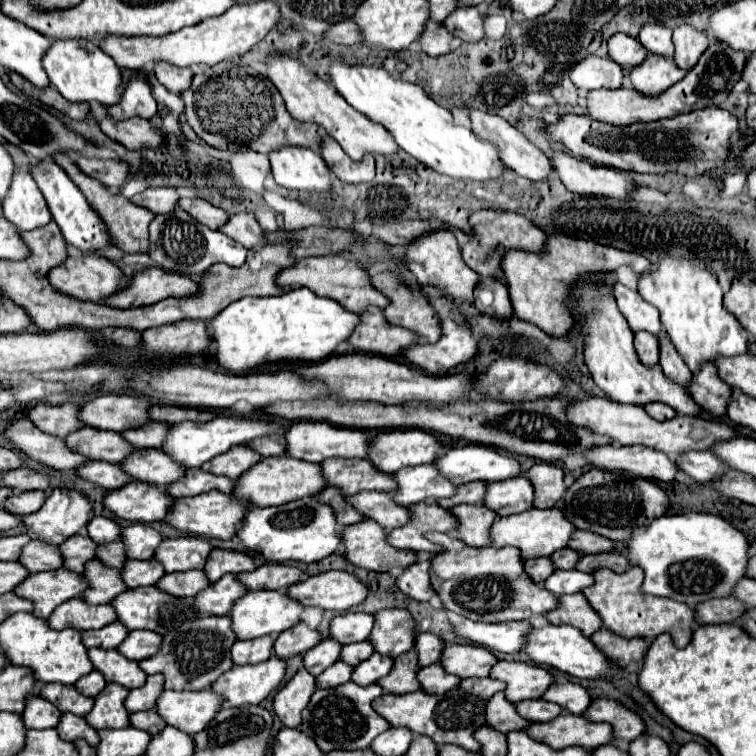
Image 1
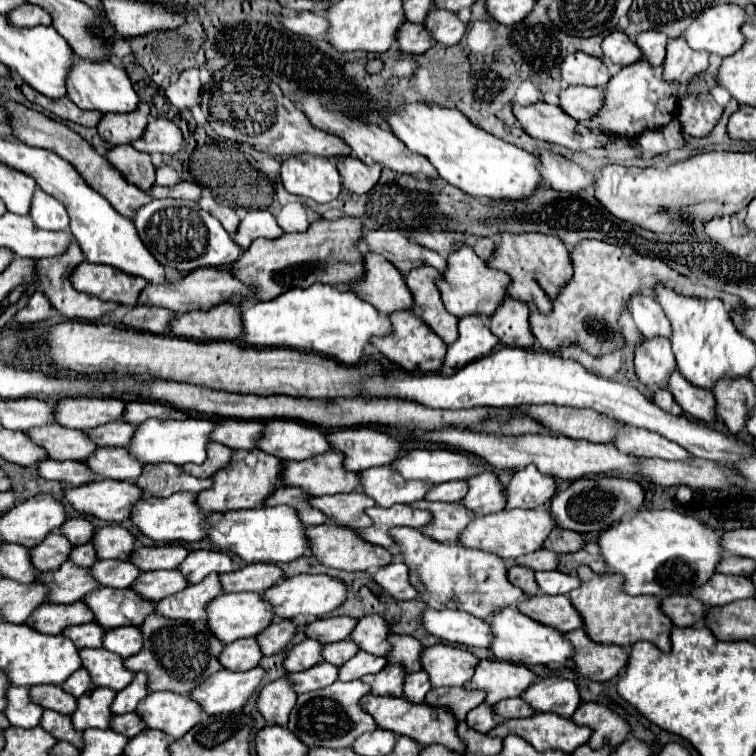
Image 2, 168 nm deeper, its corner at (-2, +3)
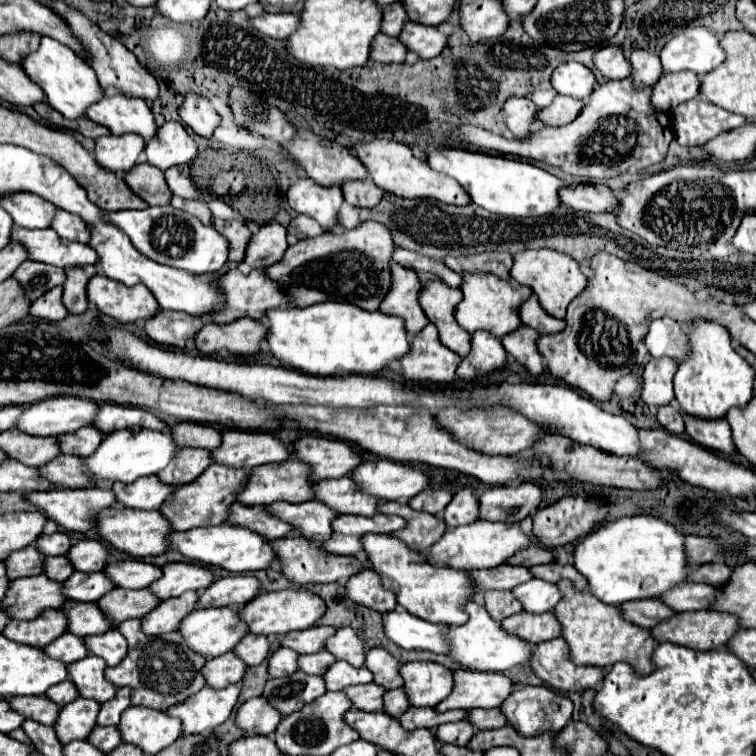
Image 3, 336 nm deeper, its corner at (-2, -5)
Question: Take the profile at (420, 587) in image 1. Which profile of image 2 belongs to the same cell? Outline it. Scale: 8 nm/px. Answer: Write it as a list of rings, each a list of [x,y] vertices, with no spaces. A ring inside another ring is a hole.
[[[401,561],[381,567],[377,573],[373,573],[373,579],[385,591],[389,591],[389,595],[395,597],[397,601],[417,599],[419,597],[419,593],[415,593],[415,587],[411,585],[411,581],[407,577],[407,565],[401,563]]]

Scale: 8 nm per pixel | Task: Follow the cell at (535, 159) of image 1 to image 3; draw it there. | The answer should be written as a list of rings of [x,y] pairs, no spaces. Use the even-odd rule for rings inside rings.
[[[577,185],[577,187],[565,187],[561,189],[561,199],[565,199],[565,205],[573,207],[575,211],[583,213],[611,213],[619,209],[619,201],[615,193],[607,185]]]

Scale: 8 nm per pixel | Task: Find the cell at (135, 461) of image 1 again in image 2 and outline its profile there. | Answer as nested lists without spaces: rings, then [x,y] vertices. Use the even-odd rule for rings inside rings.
[[[99,447],[85,463],[95,471],[101,479],[125,479],[135,483],[139,479],[139,473],[143,471],[143,461],[135,461],[131,453],[123,447]]]

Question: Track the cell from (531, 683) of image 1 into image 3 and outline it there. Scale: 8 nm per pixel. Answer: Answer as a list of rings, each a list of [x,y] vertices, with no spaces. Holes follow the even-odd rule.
[[[459,669],[453,673],[453,691],[439,705],[437,713],[451,709],[493,709],[499,707],[511,693],[513,683],[501,673],[483,673],[471,669]]]

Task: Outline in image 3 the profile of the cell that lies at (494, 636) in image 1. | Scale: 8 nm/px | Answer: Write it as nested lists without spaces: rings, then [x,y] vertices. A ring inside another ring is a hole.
[[[391,611],[383,615],[383,629],[387,639],[391,639],[401,649],[427,649],[433,653],[447,653],[445,625],[423,621],[407,611]]]

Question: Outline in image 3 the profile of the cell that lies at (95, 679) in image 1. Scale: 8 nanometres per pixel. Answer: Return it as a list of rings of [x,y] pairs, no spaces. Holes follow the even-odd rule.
[[[67,679],[67,681],[61,681],[59,685],[53,685],[53,687],[45,693],[45,697],[51,699],[53,703],[57,703],[59,707],[63,707],[63,705],[67,705],[69,701],[73,701],[73,699],[77,697],[77,689],[75,689],[75,685]]]

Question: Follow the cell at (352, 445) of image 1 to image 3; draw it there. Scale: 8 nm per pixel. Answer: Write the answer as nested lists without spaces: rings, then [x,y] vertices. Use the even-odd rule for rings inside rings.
[[[223,429],[223,445],[213,449],[215,463],[239,469],[251,469],[263,463],[287,461],[291,447],[271,433],[251,433],[239,429]]]

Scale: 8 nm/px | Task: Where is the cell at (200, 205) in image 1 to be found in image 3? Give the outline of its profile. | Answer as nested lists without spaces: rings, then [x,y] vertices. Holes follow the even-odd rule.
[[[213,219],[213,227],[223,233],[223,237],[229,241],[229,261],[243,261],[245,249],[251,241],[251,231],[243,221],[223,221],[223,219]]]

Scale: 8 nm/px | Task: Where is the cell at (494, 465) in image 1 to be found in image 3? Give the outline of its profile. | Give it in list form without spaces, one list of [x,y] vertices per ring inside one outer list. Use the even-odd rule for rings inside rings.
[[[365,459],[349,477],[363,493],[381,501],[405,503],[427,487],[423,471],[387,459]]]

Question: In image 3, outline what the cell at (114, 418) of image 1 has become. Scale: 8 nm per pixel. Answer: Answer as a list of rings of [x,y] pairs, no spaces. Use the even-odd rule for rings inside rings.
[[[49,397],[23,411],[17,429],[27,435],[57,437],[93,423],[99,405],[79,397]]]

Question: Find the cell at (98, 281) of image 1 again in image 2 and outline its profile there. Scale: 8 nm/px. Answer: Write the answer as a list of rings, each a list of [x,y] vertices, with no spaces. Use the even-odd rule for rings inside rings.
[[[83,261],[71,273],[71,285],[77,291],[95,295],[103,301],[115,301],[115,303],[133,307],[137,303],[141,289],[147,285],[147,281],[143,277],[127,275],[107,265],[95,265],[95,263]]]

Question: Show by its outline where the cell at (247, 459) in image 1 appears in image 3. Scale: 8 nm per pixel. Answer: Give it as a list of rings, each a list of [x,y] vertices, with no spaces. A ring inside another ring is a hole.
[[[183,447],[179,451],[179,457],[175,457],[175,461],[171,461],[171,465],[163,469],[163,473],[157,473],[157,477],[167,485],[183,485],[195,481],[209,465],[211,457],[207,449]]]

